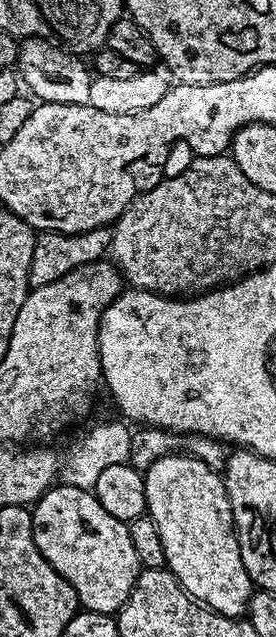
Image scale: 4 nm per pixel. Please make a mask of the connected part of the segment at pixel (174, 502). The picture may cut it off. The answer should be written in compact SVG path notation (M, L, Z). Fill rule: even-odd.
M179 452L152 465L144 474L144 487L148 501L147 513L151 514L154 524L158 524L158 536L162 536L167 569L171 570L190 597L203 606L227 618L241 617L248 609L254 587L252 577L246 572L246 564L242 564L242 552L236 539L236 521L223 477L202 460L192 457L191 453Z

